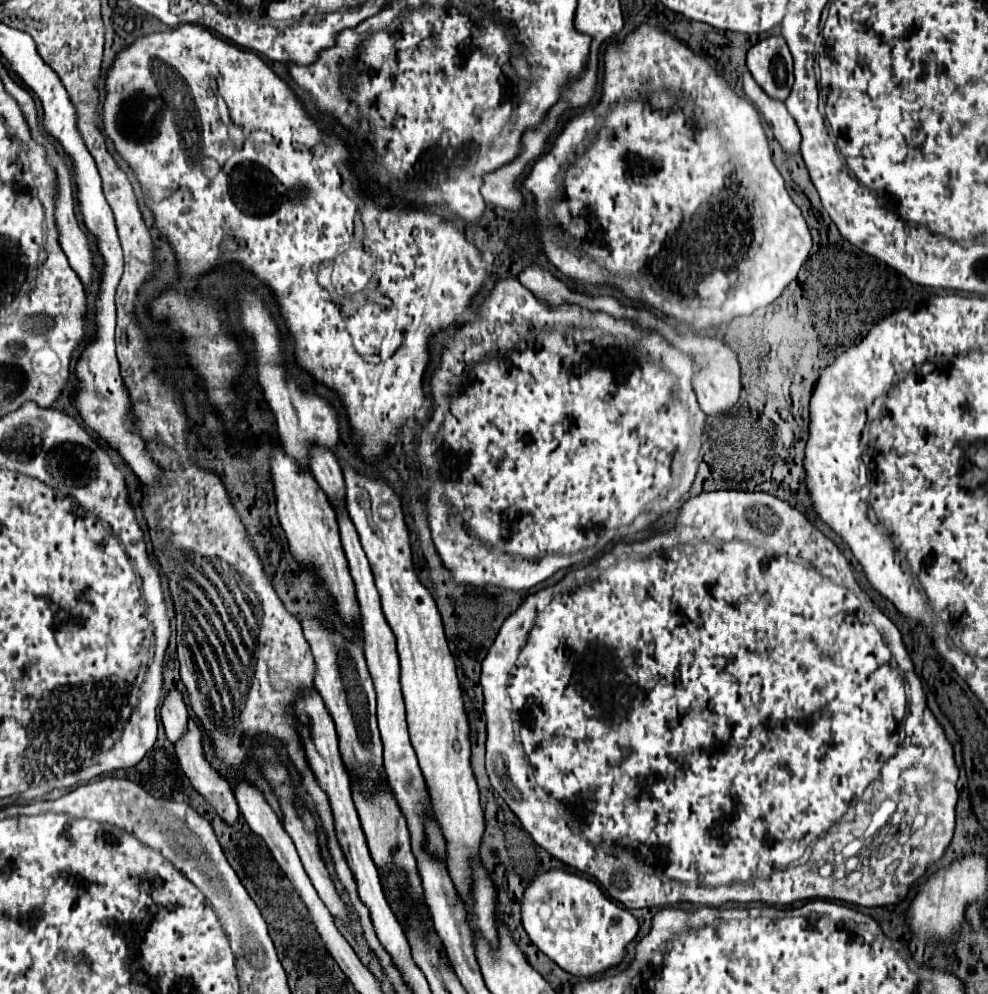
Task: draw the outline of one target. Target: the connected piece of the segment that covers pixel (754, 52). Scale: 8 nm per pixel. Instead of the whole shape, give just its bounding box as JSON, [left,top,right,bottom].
[747,37,793,101]

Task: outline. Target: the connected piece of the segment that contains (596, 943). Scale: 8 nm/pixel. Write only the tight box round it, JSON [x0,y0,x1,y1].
[521,869,639,977]

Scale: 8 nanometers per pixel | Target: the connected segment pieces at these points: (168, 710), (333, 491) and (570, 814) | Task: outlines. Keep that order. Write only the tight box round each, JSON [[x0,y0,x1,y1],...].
[[161,689,189,743],[311,449,345,511],[481,491,959,909]]

